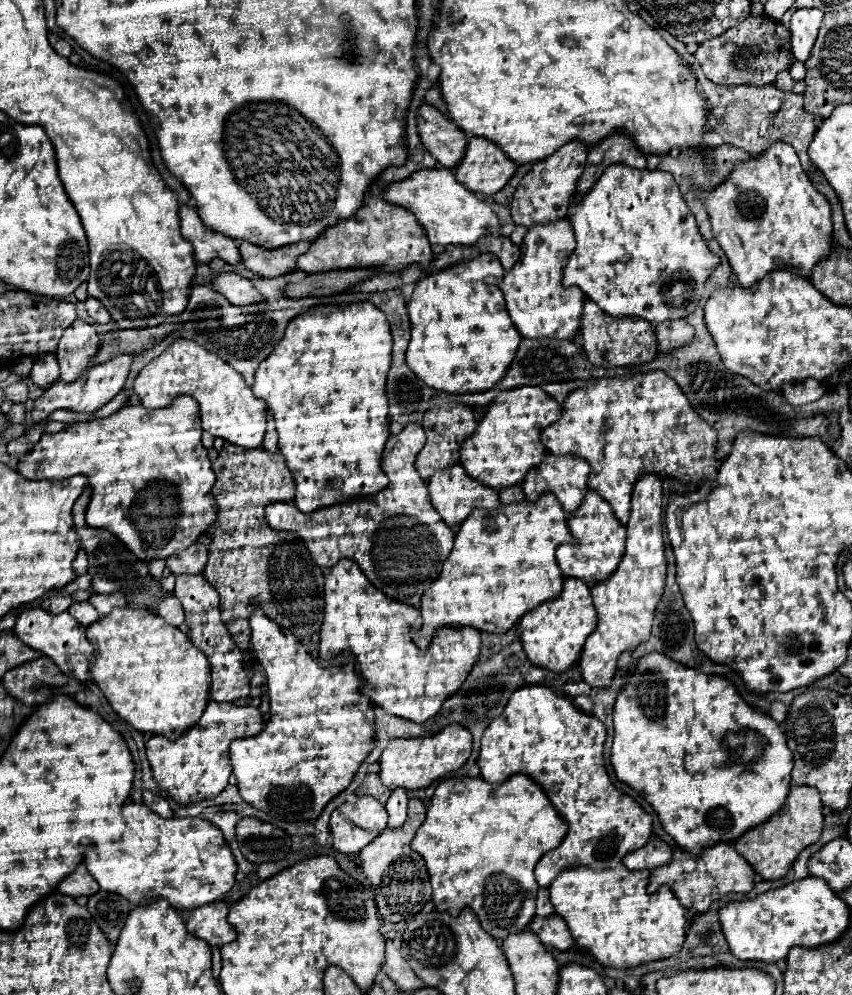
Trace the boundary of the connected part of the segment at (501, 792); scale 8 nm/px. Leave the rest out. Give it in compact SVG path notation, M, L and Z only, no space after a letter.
M514 774L502 784L494 786L482 778L460 776L440 782L434 790L426 810L426 820L412 840L412 850L416 850L426 862L432 884L432 902L436 904L436 910L448 910L452 916L456 916L462 906L470 906L482 928L490 936L502 940L510 932L518 932L528 926L534 918L534 902L538 890L534 878L536 860L542 858L548 850L556 848L566 836L566 830L566 822L562 816L558 816L548 796L526 774Z

